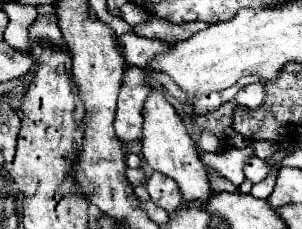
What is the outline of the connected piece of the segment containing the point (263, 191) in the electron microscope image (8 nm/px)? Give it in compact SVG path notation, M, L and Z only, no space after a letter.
M277 165L274 167L274 169L271 169L266 179L264 179L262 183L256 183L256 185L252 187L252 191L250 191L250 193L252 193L254 197L258 197L258 199L266 199L266 197L270 195L272 187L275 185L277 173L280 168L281 166Z

